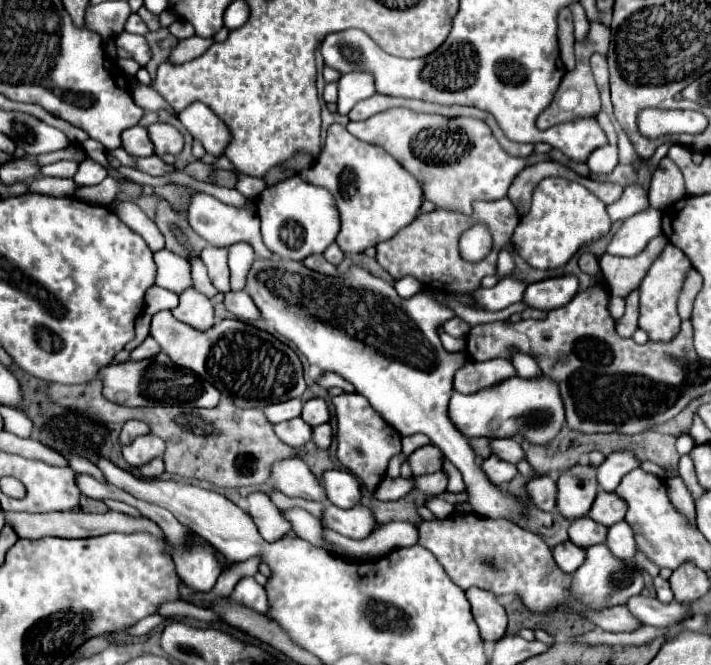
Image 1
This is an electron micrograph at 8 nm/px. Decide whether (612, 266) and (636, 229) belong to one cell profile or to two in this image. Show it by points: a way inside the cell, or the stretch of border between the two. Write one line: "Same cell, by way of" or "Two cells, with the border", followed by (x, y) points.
Two cells, with the border (607, 255), (620, 257), (631, 257), (635, 255), (640, 255), (641, 252), (646, 248), (648, 243), (653, 238), (661, 235), (662, 233)

